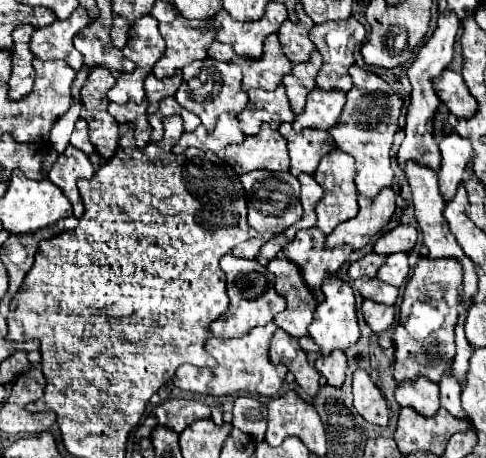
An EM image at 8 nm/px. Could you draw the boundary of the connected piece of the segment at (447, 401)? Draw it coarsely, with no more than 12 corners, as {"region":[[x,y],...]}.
{"region":[[446,373],[440,387],[440,403],[456,419],[470,417],[460,405],[460,383]]}

